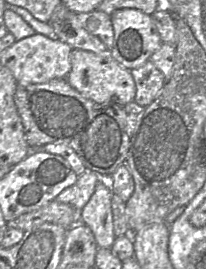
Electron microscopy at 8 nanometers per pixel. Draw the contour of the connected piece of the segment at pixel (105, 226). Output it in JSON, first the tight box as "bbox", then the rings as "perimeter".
{"bbox":[79,181,116,248],"perimeter":[[[99,181],[93,195],[79,211],[80,222],[91,229],[99,248],[111,248],[116,238],[111,210],[112,194],[108,182]]]}

